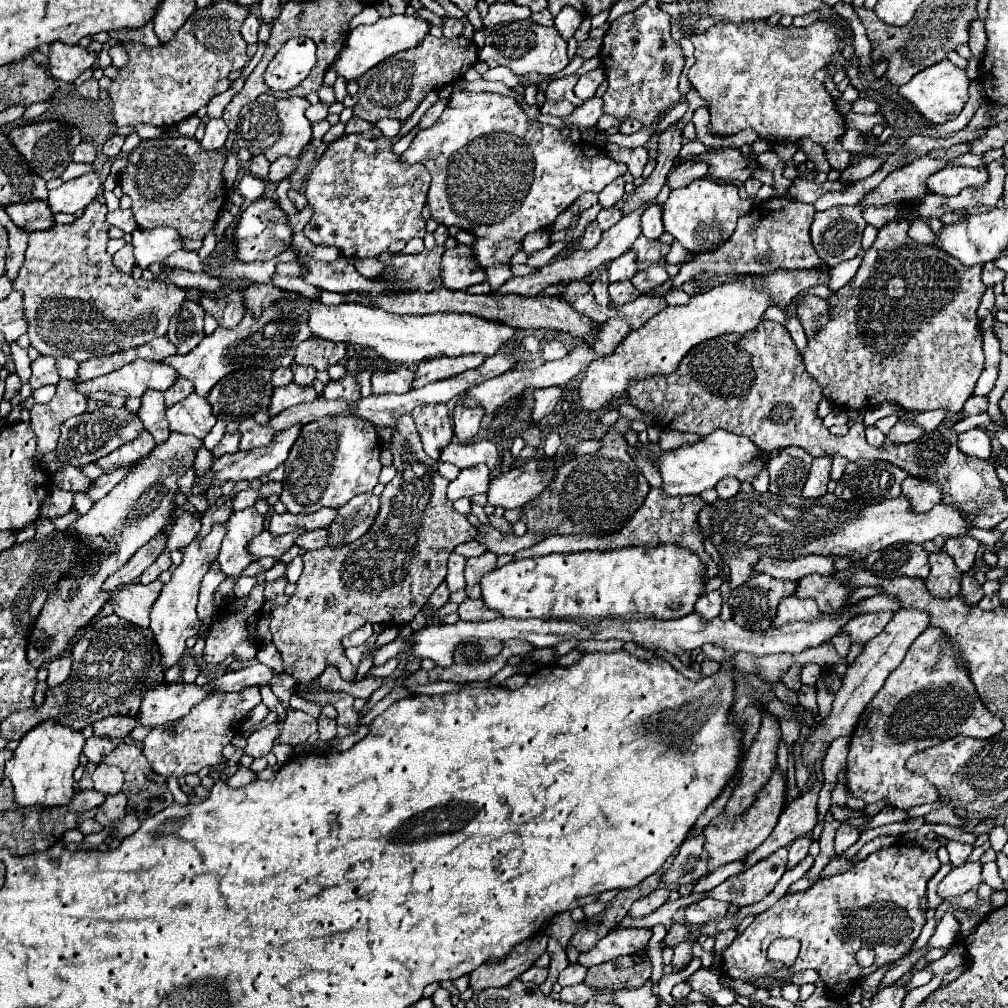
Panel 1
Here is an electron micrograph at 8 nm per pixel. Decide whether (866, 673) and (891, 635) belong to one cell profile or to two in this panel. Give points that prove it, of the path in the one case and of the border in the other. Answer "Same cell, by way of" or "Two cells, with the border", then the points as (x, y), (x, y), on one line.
Same cell, by way of (877, 654)

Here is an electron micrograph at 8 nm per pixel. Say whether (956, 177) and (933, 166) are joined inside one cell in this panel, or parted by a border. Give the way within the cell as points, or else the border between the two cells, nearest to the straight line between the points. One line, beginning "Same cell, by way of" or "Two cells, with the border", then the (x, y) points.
Two cells, with the border (927, 190), (928, 179), (930, 179), (934, 174), (937, 174), (940, 170), (954, 166), (982, 167), (985, 165)

